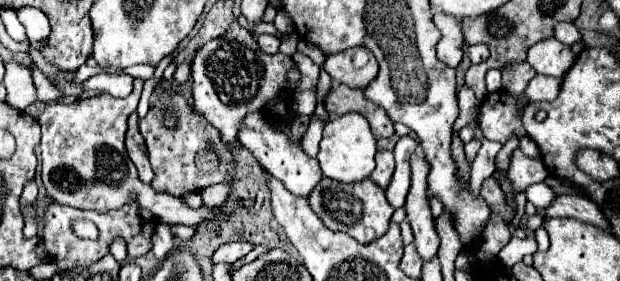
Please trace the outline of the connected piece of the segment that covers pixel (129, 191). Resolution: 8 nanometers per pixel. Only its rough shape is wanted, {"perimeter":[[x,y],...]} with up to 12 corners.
{"perimeter":[[125,99],[49,103],[41,179],[61,205],[105,213],[137,201],[163,223],[223,219],[139,181]]}

